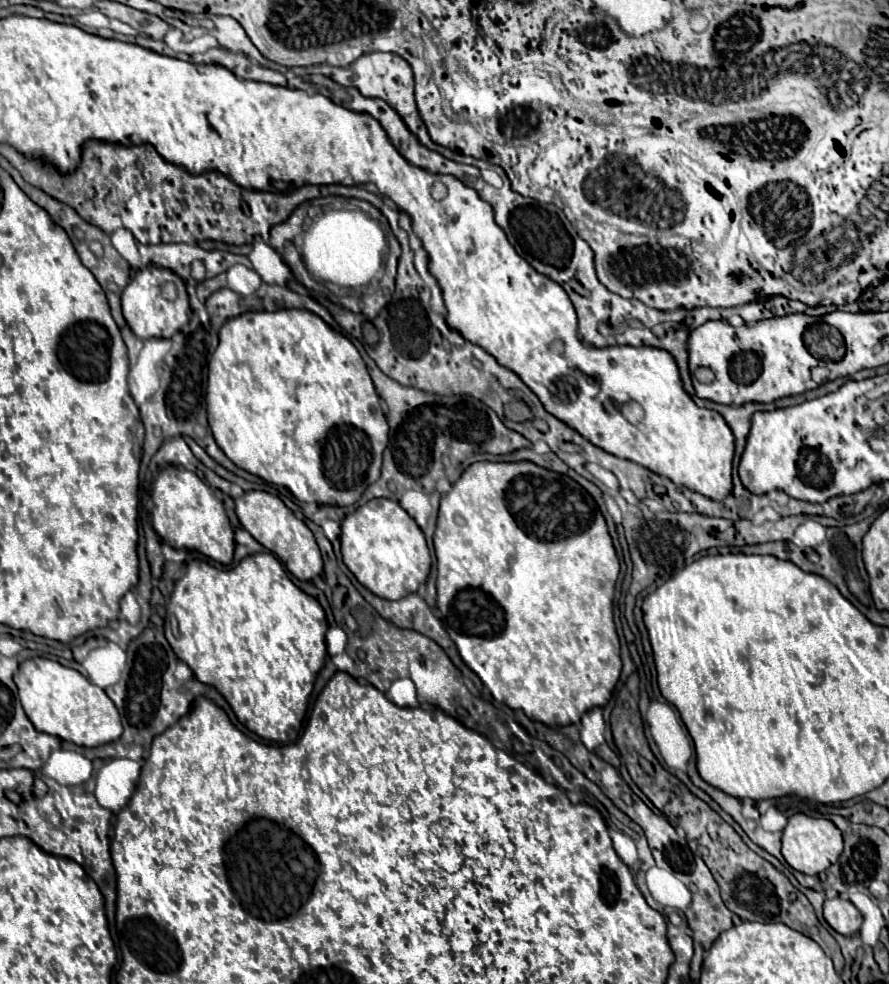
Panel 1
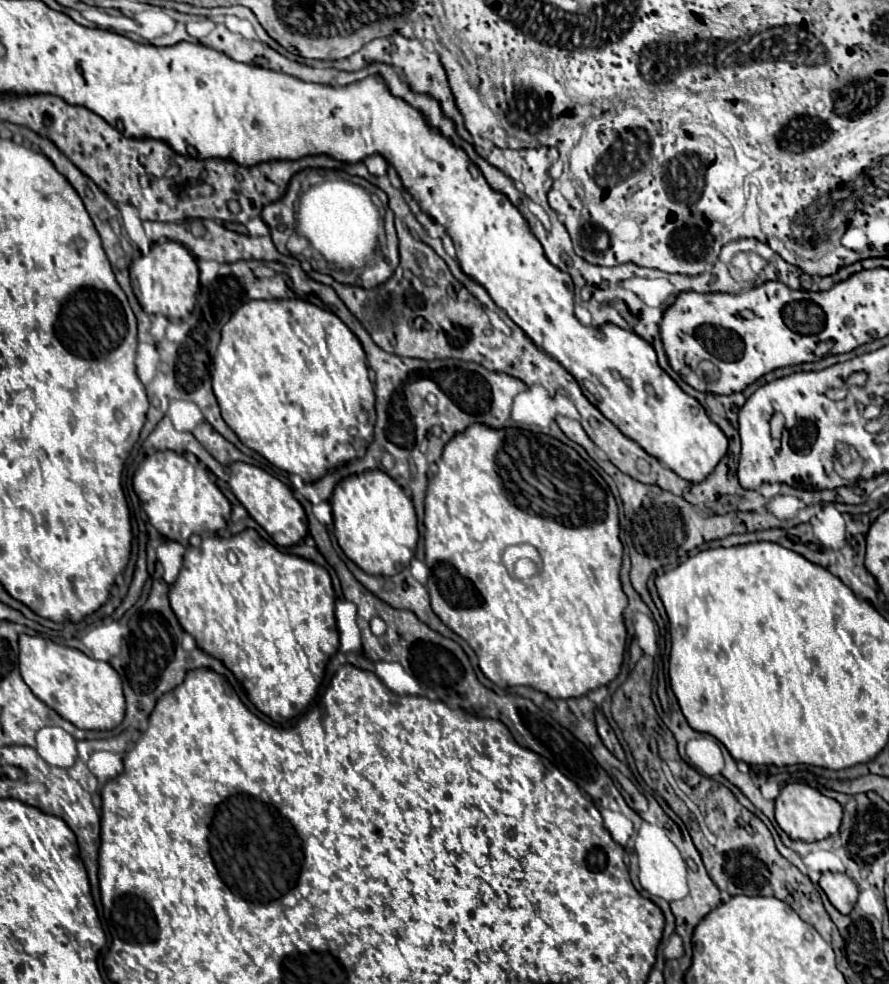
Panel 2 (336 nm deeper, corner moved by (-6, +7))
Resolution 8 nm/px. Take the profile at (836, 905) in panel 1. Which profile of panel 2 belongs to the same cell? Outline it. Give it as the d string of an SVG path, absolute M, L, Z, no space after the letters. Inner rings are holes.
M822 873L818 885L842 915L852 913L858 901L858 887L846 873Z

